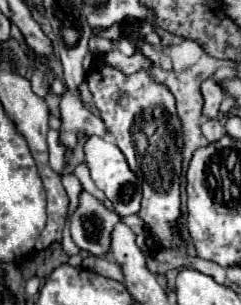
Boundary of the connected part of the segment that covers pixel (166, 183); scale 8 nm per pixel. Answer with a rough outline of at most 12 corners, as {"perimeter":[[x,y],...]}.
{"perimeter":[[99,57],[95,107],[143,187],[157,247],[185,249],[183,133],[175,97],[147,71]]}

